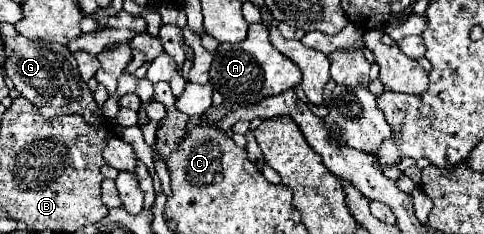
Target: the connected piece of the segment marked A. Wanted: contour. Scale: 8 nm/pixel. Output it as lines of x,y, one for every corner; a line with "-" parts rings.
253,23
243,43
221,43
211,65
211,85
231,103
257,103
265,97
279,95
301,83
301,71
269,41
269,29
263,23

